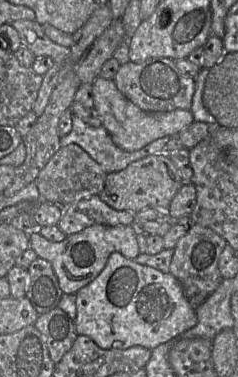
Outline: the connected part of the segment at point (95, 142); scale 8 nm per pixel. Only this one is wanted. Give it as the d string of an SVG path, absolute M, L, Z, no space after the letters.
M72 116L72 129L60 138L61 146L75 144L86 151L107 173L125 169L130 163L150 155L168 155L167 137L157 139L137 151L125 151L112 140L103 127L92 127L79 117Z

